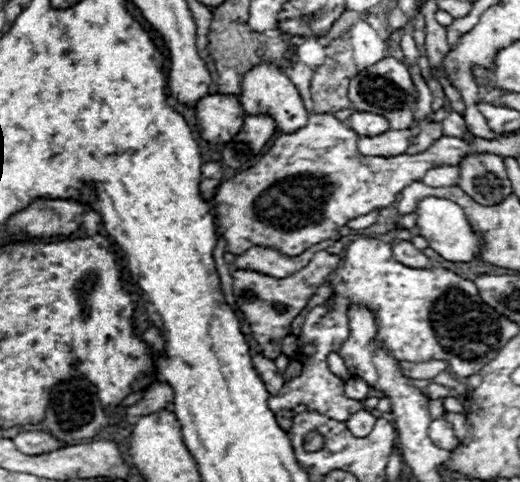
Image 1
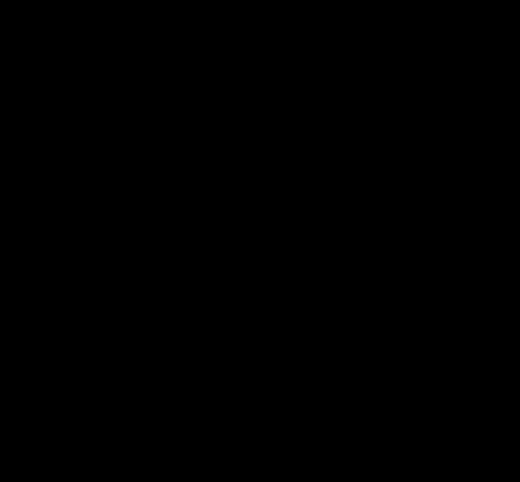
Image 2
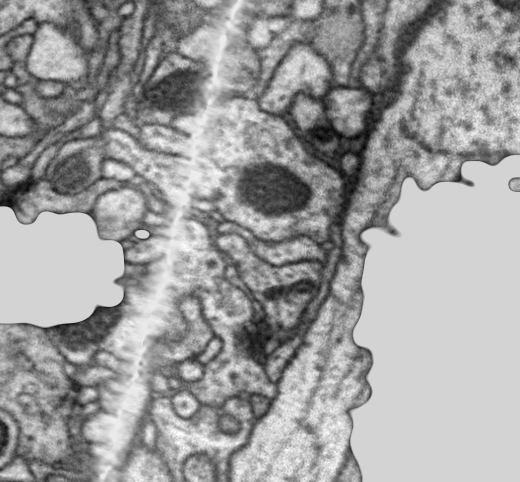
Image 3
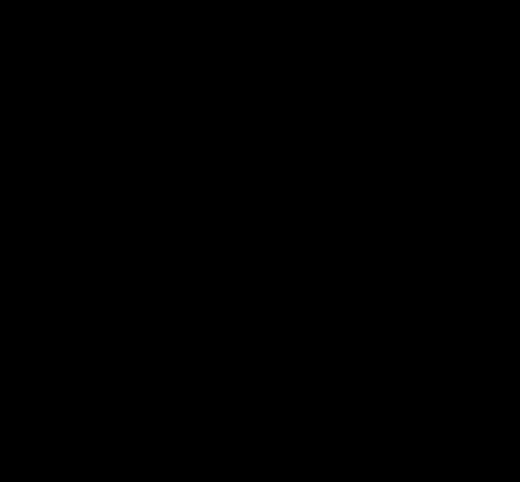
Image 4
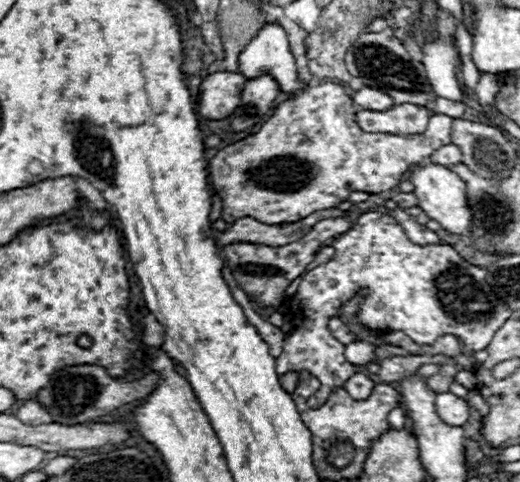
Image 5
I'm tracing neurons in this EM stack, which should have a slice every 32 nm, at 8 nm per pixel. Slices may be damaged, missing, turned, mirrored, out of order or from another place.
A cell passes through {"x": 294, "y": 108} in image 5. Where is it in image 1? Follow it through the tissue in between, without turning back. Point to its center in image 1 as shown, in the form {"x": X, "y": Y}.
{"x": 311, "y": 183}

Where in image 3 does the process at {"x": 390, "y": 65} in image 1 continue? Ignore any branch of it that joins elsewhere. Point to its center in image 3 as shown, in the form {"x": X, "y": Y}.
{"x": 180, "y": 86}

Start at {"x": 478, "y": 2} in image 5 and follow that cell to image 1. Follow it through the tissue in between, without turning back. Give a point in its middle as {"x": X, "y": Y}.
{"x": 515, "y": 71}

